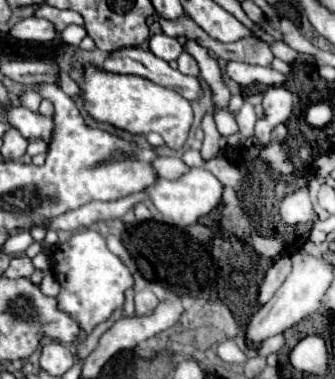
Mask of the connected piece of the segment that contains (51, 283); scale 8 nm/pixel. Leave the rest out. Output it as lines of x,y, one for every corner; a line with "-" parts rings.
45,275
43,281
41,281
41,291
43,291
45,295
57,295
57,293
59,293
59,283
57,283
57,279
55,279
53,275

